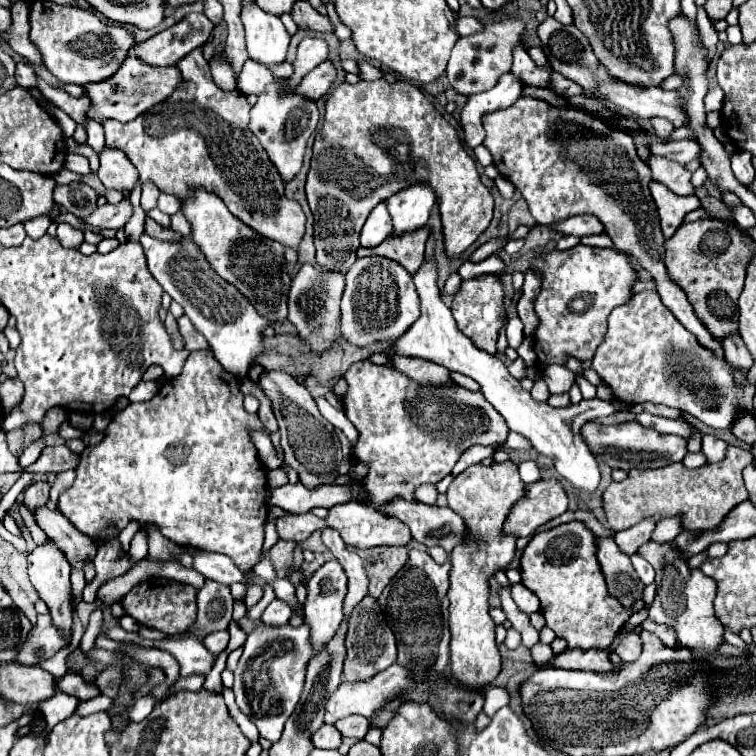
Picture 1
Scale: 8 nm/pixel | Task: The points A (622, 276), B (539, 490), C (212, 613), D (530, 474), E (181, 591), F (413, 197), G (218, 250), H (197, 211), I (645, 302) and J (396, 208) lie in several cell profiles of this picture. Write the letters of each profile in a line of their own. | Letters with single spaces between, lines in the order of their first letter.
A
B
C
D
E
F J
G H
I

